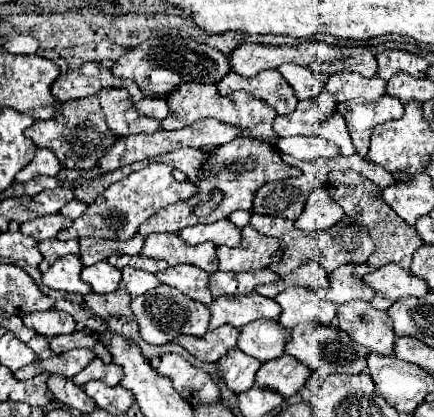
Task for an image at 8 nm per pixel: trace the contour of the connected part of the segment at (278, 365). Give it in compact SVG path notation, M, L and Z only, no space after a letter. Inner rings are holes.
M283 354L281 358L269 360L259 368L259 372L255 376L255 384L275 390L285 398L289 398L301 390L303 400L307 401L311 392L303 386L309 376L311 376L311 372L303 362L299 362L297 358L293 358L289 354Z

